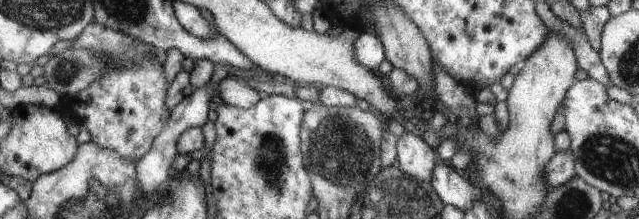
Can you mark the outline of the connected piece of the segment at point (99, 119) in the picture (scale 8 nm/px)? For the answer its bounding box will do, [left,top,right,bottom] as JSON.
[61,20,171,159]

